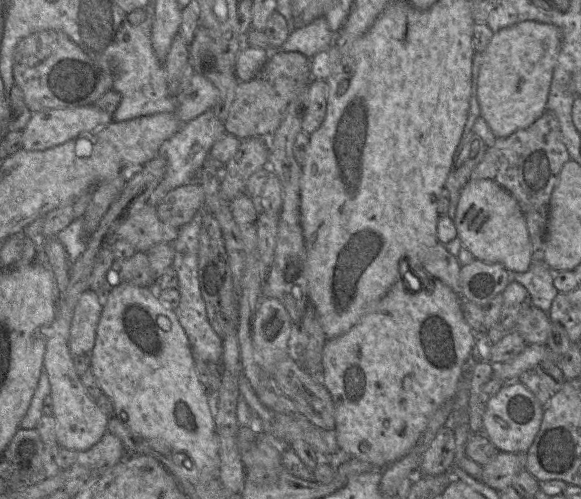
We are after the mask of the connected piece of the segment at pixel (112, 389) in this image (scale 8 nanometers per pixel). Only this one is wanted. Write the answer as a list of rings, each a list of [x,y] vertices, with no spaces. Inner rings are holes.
[[[121,283],[111,288],[105,295],[105,302],[103,305],[102,313],[96,329],[95,344],[92,351],[89,354],[90,369],[96,378],[98,386],[103,394],[108,396],[114,405],[114,416],[122,421],[137,437],[144,440],[160,439],[164,441],[174,452],[184,453],[185,460],[184,466],[186,468],[199,468],[199,475],[211,475],[220,476],[220,457],[219,457],[219,444],[218,438],[215,432],[215,420],[211,414],[208,399],[207,390],[200,382],[194,365],[193,352],[186,336],[186,333],[180,325],[175,311],[170,309],[165,303],[163,303],[156,290],[151,290],[146,287],[139,287],[129,283]]]

